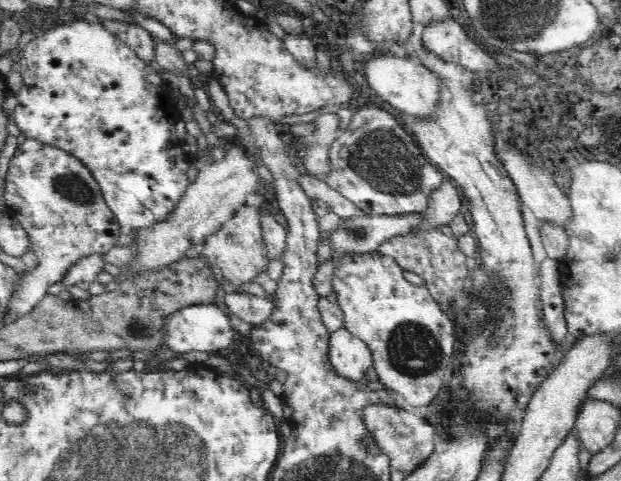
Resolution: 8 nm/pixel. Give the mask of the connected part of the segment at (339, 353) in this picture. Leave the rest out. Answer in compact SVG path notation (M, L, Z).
M346 327L330 333L329 357L338 374L356 381L364 377L374 360L368 343L354 336Z

